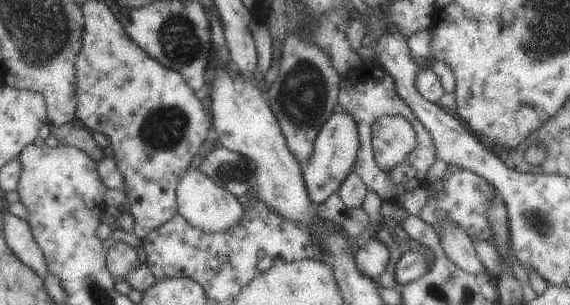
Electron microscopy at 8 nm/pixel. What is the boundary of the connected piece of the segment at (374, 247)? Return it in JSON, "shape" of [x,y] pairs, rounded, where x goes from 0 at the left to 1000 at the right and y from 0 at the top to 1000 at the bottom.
{"shape":[[[656,777],[647,780],[619,836],[626,892],[653,918],[658,918],[682,862],[679,816]]]}

